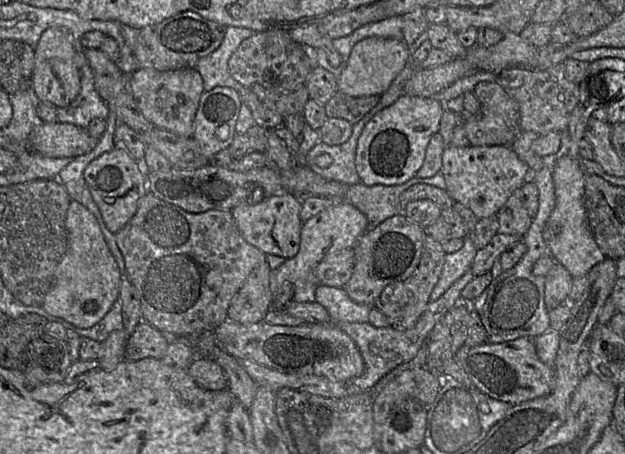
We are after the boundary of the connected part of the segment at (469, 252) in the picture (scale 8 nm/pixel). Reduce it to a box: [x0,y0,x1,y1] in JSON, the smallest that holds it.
[430,237,478,302]

